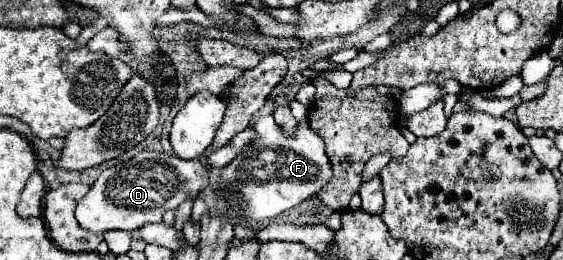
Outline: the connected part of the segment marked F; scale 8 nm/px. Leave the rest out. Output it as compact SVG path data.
M264 115L260 119L256 119L254 129L258 133L258 139L254 145L248 145L230 165L226 165L226 169L220 175L222 183L236 183L238 187L238 195L240 195L240 219L254 219L254 221L262 221L262 219L272 219L296 205L300 205L306 199L312 199L322 185L326 185L332 179L332 167L330 161L324 153L324 141L310 129L308 119L302 121L296 129L294 137L286 137L282 133L282 129L274 123L272 115Z

